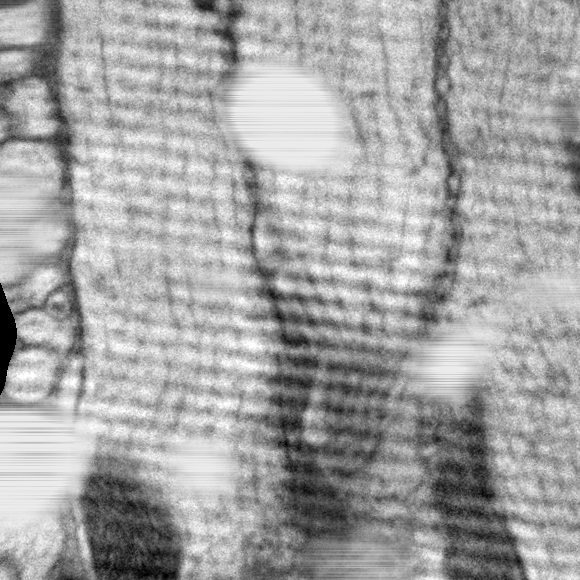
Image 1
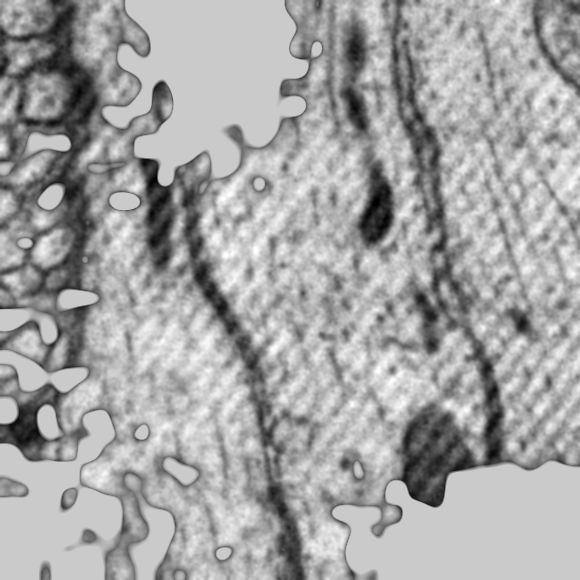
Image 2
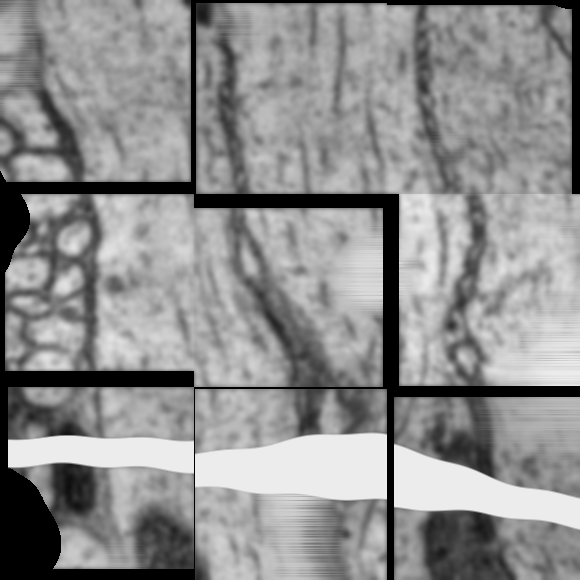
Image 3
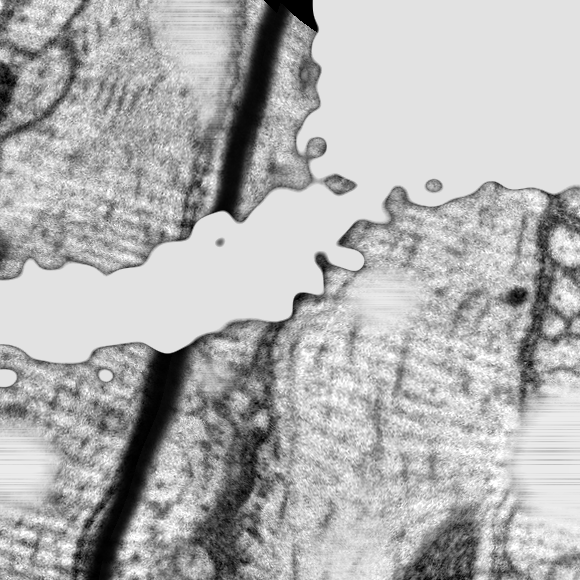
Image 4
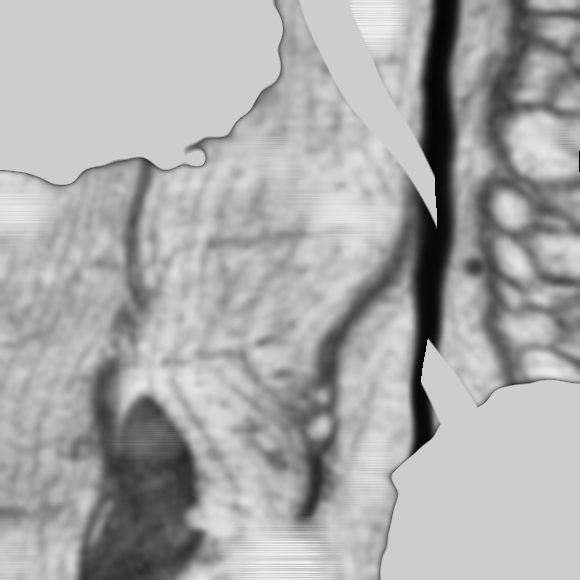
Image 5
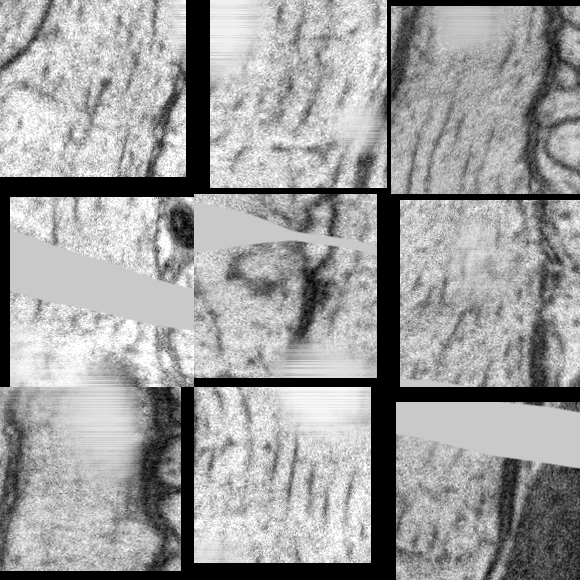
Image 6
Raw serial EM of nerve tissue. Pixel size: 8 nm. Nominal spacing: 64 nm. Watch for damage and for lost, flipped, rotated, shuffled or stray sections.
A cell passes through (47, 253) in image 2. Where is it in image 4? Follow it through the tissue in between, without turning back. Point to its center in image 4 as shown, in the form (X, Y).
(564, 295)

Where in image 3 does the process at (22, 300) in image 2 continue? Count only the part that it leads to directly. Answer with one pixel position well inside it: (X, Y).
(51, 330)

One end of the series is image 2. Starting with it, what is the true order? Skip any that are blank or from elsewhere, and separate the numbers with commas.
2, 6, 5, 4, 3, 1

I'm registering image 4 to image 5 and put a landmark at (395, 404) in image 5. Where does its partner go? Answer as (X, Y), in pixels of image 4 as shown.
(334, 401)

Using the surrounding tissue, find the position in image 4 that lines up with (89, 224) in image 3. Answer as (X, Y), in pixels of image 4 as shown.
(556, 234)

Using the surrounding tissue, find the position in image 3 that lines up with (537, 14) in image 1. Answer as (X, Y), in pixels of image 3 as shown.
(511, 35)

